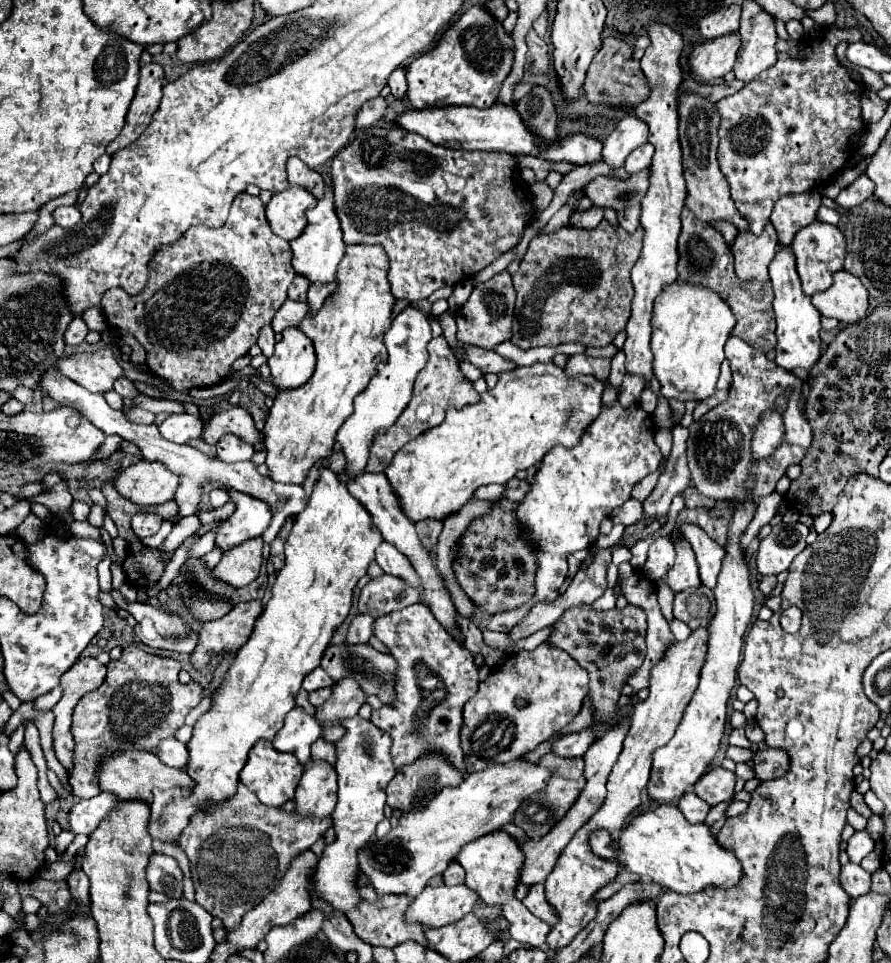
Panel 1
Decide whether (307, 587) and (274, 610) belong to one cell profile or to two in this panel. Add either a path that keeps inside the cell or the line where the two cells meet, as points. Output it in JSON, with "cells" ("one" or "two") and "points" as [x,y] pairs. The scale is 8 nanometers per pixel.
{"cells":"one","points":[[293,600]]}

